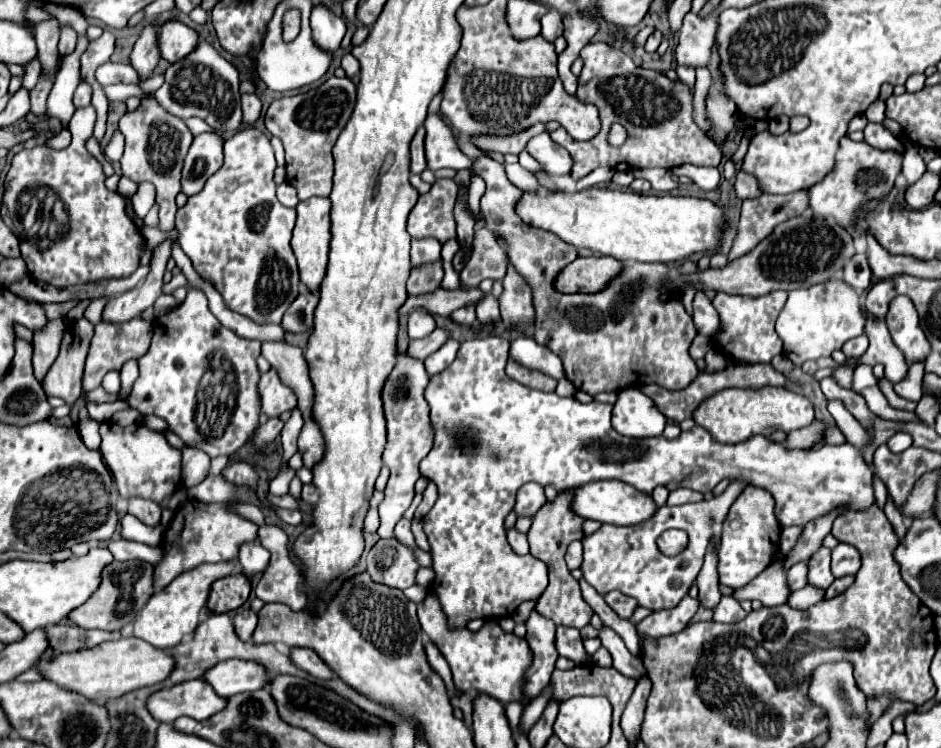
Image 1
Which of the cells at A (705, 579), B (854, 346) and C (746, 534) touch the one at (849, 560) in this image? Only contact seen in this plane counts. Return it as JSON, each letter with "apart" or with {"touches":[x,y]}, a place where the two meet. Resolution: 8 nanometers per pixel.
{"A":"apart","B":"apart","C":"apart"}

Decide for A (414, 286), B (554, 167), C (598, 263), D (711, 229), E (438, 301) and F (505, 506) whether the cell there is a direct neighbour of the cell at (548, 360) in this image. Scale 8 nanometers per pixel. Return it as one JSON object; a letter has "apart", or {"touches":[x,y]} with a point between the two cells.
{"A":"apart","B":"apart","C":"apart","D":"apart","E":"apart","F":{"touches":[508,350]}}

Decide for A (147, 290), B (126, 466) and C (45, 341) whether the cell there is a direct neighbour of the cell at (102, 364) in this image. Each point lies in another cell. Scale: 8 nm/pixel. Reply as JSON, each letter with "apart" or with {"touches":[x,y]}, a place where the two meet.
{"A":{"touches":[120,322]},"B":"apart","C":"apart"}

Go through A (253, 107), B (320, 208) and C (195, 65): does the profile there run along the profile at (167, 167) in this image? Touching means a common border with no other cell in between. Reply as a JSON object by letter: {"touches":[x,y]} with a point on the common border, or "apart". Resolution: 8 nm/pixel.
{"A":"apart","B":"apart","C":{"touches":[165,109]}}

